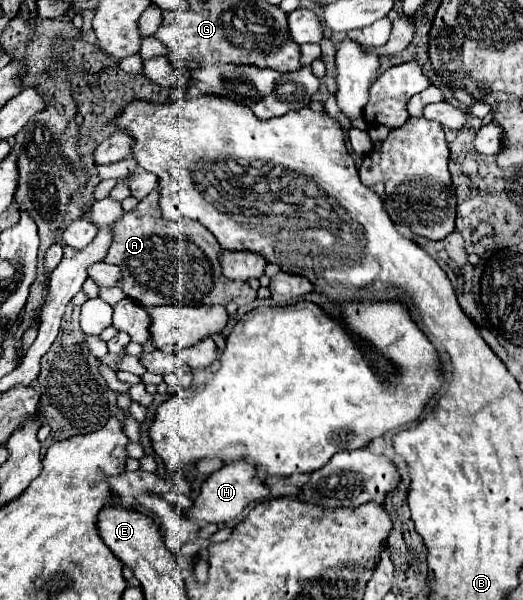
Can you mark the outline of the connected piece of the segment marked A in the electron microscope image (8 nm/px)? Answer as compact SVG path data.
M157 190L145 196L135 210L125 212L121 218L117 218L111 230L113 242L103 262L123 268L117 286L125 292L127 298L145 308L163 304L227 306L229 302L239 304L241 296L245 306L257 298L257 292L251 290L245 282L227 280L221 274L221 266L217 260L221 248L215 236L205 226L193 220L177 220L173 222L173 226L169 226L169 222L161 218Z

